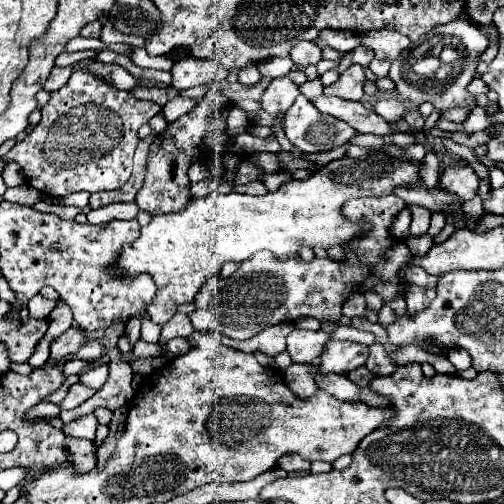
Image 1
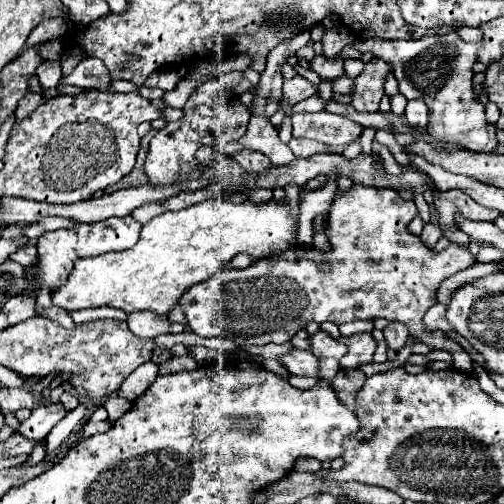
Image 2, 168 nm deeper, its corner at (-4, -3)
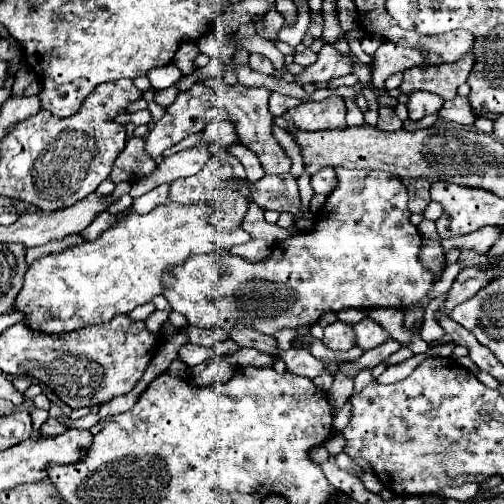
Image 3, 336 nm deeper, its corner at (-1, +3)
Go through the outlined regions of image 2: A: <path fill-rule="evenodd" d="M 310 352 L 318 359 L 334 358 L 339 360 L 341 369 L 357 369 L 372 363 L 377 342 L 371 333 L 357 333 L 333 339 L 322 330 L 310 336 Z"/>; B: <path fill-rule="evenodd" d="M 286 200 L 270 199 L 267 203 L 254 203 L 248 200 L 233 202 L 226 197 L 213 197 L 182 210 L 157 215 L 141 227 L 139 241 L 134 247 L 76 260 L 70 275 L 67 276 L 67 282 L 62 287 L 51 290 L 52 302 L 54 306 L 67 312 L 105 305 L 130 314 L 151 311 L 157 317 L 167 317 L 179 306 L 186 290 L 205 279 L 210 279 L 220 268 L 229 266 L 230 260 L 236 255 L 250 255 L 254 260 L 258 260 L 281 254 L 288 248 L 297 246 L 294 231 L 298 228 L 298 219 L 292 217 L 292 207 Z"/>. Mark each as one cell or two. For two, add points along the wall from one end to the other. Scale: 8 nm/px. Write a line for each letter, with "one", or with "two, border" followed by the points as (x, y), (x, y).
A: two, border (336, 340), (340, 341), (346, 348), (346, 352), (338, 359)
B: one

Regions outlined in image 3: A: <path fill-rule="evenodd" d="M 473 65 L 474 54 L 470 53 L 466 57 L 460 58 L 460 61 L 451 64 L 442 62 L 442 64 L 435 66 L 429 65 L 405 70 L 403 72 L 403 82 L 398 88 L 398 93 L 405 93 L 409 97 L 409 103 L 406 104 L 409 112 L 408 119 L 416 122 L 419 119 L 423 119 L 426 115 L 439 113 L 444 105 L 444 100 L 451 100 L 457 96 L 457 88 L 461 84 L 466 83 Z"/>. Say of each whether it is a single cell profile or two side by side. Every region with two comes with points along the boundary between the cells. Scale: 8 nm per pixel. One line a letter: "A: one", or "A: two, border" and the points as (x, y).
A: two, border (408, 96), (415, 90), (427, 90), (439, 94), (444, 99)

